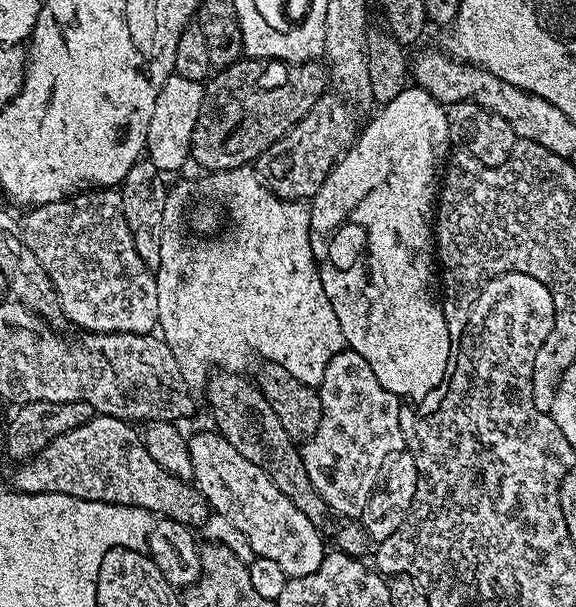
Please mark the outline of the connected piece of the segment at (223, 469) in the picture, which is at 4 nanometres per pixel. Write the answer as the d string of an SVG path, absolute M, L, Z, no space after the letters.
M215 430L191 433L187 439L190 460L193 462L192 480L196 487L208 501L208 507L213 513L223 516L242 532L256 556L278 562L278 566L282 566L290 578L305 576L322 566L326 545L320 537L321 529L312 524L310 518L306 518L306 514L302 514L302 510L298 510L298 506L294 506L294 502L290 502L290 498L286 498L278 486L274 486L274 482L270 482L263 470L254 466L254 462L242 458L242 454L238 454L238 450L234 450L234 446L230 446L230 442L226 442L226 438Z

